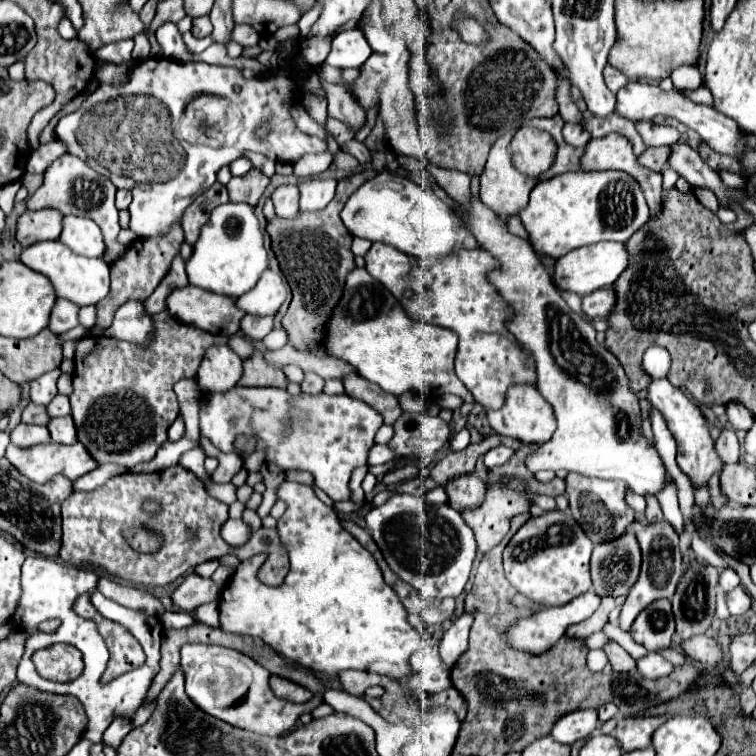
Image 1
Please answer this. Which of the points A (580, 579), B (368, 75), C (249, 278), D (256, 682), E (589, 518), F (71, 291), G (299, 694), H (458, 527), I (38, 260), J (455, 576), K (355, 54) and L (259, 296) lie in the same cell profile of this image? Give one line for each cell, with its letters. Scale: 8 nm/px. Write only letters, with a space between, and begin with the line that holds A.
A
B
C
D
E
F I
G
H J
K
L

